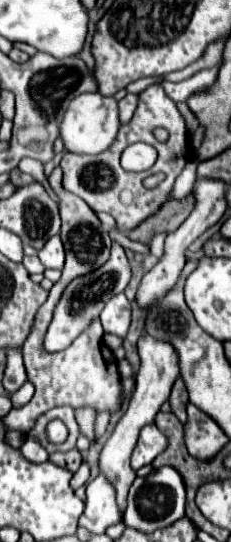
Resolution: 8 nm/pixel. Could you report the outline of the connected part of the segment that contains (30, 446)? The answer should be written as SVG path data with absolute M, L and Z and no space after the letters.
M29 437L29 441L25 441L25 443L23 443L21 453L23 453L29 461L33 461L33 463L47 461L47 455L49 455L49 453L43 449L43 445L41 445L35 437Z

